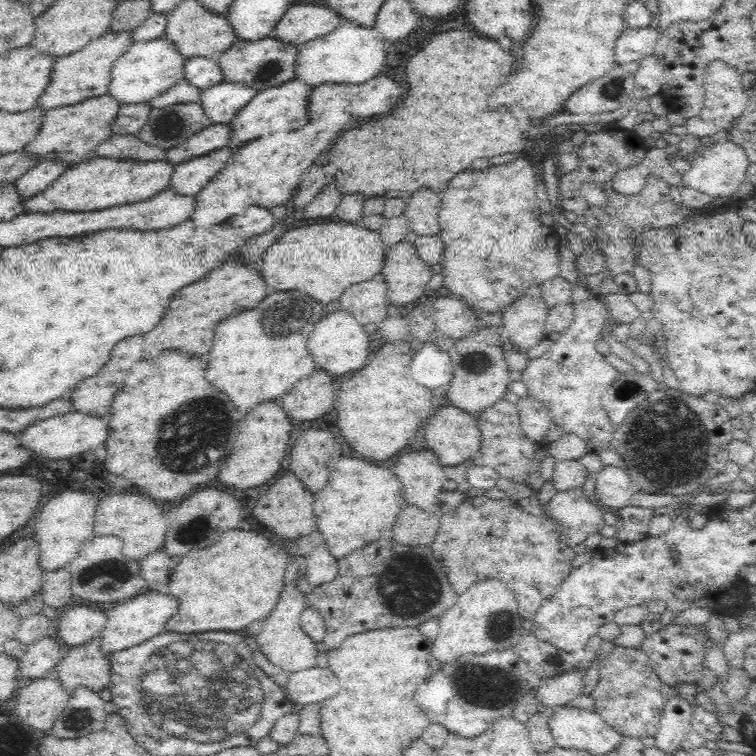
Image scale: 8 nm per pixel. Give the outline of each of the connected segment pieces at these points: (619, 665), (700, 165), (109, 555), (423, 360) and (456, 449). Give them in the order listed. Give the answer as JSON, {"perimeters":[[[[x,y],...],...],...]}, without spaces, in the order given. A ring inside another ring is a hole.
{"perimeters":[[[[614,647],[600,664],[599,679],[589,695],[594,698],[602,720],[620,735],[655,736],[671,688],[653,673],[648,657],[636,648]]],[[[730,140],[724,142],[723,145],[701,148],[696,155],[692,155],[690,158],[690,170],[680,176],[684,186],[699,190],[713,198],[722,196],[725,200],[729,200],[730,196],[740,188],[740,184],[745,182],[745,172],[750,164],[743,148]]],[[[96,536],[96,538],[81,542],[76,553],[76,558],[66,566],[72,577],[72,594],[78,596],[78,598],[82,598],[84,602],[90,602],[91,606],[101,607],[104,602],[118,603],[119,601],[136,596],[140,592],[144,592],[147,584],[139,562],[132,559],[128,560],[122,550],[124,550],[124,542],[118,536],[100,536],[100,538]]],[[[430,341],[416,345],[420,350],[412,360],[412,374],[418,384],[428,388],[440,388],[440,391],[448,387],[454,371],[449,354],[436,346],[436,341]]],[[[450,403],[441,406],[426,424],[425,439],[444,466],[472,459],[481,447],[478,415],[472,415]]]]}

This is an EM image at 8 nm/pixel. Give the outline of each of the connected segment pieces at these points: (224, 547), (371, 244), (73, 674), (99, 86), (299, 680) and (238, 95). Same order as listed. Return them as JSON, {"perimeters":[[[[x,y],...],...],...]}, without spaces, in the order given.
{"perimeters":[[[[240,528],[224,532],[222,538],[206,550],[186,554],[166,585],[179,604],[178,612],[166,624],[166,631],[236,632],[254,620],[267,617],[282,594],[288,558],[286,548],[280,548],[258,532]]],[[[346,221],[315,223],[287,230],[275,243],[272,243],[262,259],[260,273],[271,292],[298,289],[310,294],[318,302],[328,304],[339,300],[344,290],[380,274],[386,264],[386,249],[380,231],[368,229],[363,224]]],[[[95,637],[84,645],[71,646],[63,654],[57,670],[60,684],[69,695],[79,686],[97,693],[108,687],[112,669],[109,655],[101,650],[101,640]]],[[[108,31],[104,36],[92,40],[82,50],[57,57],[56,64],[52,68],[51,83],[38,98],[38,105],[50,110],[82,102],[85,98],[108,95],[108,88],[112,83],[112,66],[132,44],[135,44],[133,31]]],[[[318,665],[291,672],[285,693],[296,703],[297,708],[312,703],[321,703],[338,694],[338,678],[328,667]]],[[[220,82],[202,90],[199,103],[213,123],[230,123],[233,118],[258,94],[256,88],[242,82]]]]}

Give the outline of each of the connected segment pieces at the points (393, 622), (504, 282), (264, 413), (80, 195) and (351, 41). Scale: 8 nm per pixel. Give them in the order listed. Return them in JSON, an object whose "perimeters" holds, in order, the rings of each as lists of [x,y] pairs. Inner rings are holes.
{"perimeters":[[[[380,538],[337,560],[337,575],[330,582],[313,587],[306,602],[324,617],[324,644],[334,650],[350,636],[365,630],[418,627],[422,622],[440,617],[457,601],[443,564],[434,558],[434,549],[406,546]]],[[[519,158],[517,161],[490,166],[480,172],[465,170],[452,179],[442,198],[438,220],[441,231],[438,235],[444,241],[444,258],[441,260],[441,274],[444,276],[444,290],[458,297],[478,314],[489,316],[502,312],[532,286],[540,286],[547,280],[560,276],[559,253],[556,240],[551,240],[553,227],[542,222],[542,210],[536,197],[536,167]]],[[[266,400],[260,402],[258,406],[254,406],[252,410],[248,410],[244,414],[244,418],[240,420],[240,430],[236,434],[236,444],[228,456],[228,462],[224,462],[222,472],[220,472],[220,480],[228,486],[234,488],[242,488],[246,490],[266,480],[276,478],[276,470],[280,470],[280,464],[286,456],[286,450],[290,448],[290,440],[292,440],[292,420],[286,415],[280,404],[280,400]]],[[[90,157],[66,170],[42,192],[25,199],[24,212],[93,211],[140,202],[168,187],[174,170],[175,164],[170,163],[168,159],[142,162],[136,159]]],[[[344,20],[336,30],[303,44],[296,58],[296,78],[308,86],[322,83],[363,83],[376,77],[384,68],[389,44],[381,38],[382,31],[364,27],[354,20]]]]}

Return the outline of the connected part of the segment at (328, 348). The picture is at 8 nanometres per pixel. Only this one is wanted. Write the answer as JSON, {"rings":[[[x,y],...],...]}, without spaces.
{"rings":[[[341,308],[323,316],[315,326],[316,330],[309,334],[308,351],[314,355],[318,369],[328,371],[335,378],[344,372],[358,370],[366,364],[370,354],[370,335],[352,313]]]}

